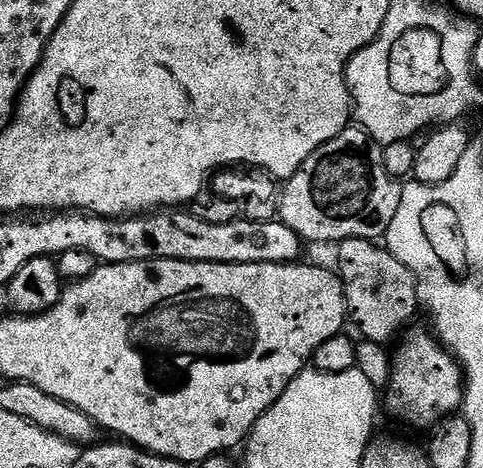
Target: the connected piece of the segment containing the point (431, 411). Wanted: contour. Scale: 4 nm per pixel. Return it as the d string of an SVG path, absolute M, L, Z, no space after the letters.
M408 327L402 333L403 345L391 356L391 381L385 389L387 412L411 428L434 429L462 409L465 373L459 361L426 327L415 327Z

